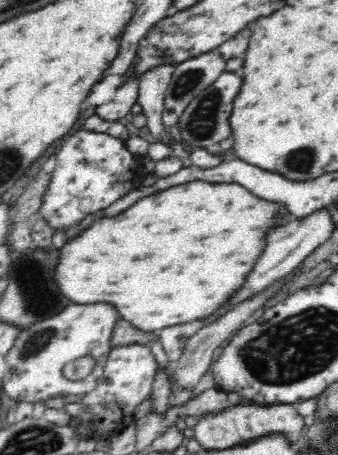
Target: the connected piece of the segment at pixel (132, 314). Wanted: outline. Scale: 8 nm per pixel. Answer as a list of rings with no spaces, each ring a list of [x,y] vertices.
[[[195,180],[185,184],[178,184],[141,198],[133,206],[123,210],[123,212],[119,212],[119,214],[115,214],[115,216],[101,216],[101,218],[93,220],[85,230],[77,232],[75,238],[65,240],[65,244],[59,250],[59,256],[57,256],[57,262],[55,262],[51,278],[53,278],[53,284],[57,286],[57,290],[67,300],[71,300],[73,304],[99,304],[99,302],[109,304],[109,306],[113,306],[117,310],[119,318],[127,320],[129,324],[132,324],[141,332],[156,333],[168,326],[188,323],[195,319],[203,319],[204,316],[212,315],[215,312],[215,308],[221,302],[225,302],[233,294],[233,290],[237,286],[241,286],[245,274],[251,270],[255,258],[261,254],[261,250],[265,246],[265,240],[263,240],[265,230],[275,226],[271,224],[271,218],[275,212],[278,212],[279,206],[277,204],[269,204],[265,200],[259,200],[255,196],[249,196],[249,192],[243,186],[235,183],[210,183],[203,180]]]

